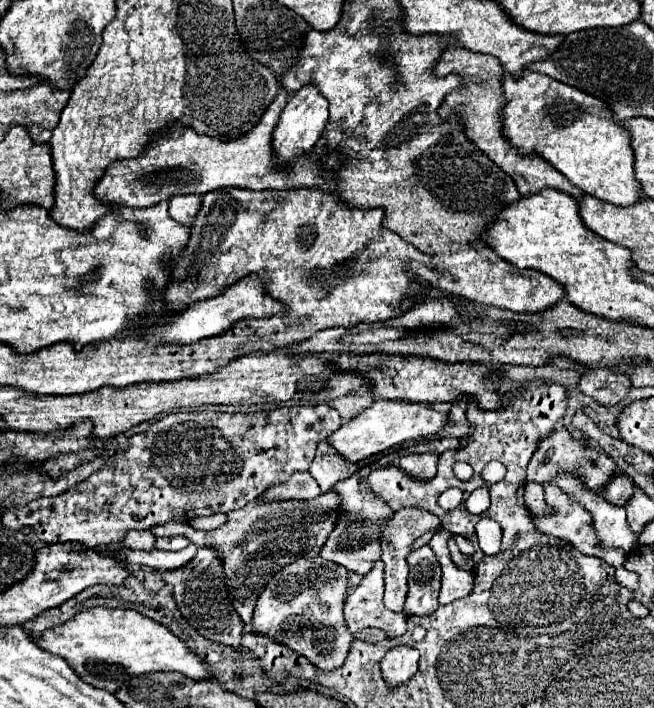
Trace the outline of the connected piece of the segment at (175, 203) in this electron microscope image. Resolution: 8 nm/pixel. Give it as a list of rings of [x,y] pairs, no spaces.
[[[173,196],[169,200],[168,212],[178,224],[192,224],[196,212],[200,210],[200,196]]]

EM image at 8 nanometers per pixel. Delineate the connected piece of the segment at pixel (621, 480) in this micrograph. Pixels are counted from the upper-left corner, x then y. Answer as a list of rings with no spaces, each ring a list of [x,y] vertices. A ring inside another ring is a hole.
[[[618,474],[616,478],[614,478],[614,482],[612,484],[608,484],[608,500],[612,502],[612,504],[618,504],[618,506],[622,506],[622,504],[626,504],[626,500],[632,496],[632,492],[634,492],[634,482],[630,480],[630,478],[626,478],[624,474]]]

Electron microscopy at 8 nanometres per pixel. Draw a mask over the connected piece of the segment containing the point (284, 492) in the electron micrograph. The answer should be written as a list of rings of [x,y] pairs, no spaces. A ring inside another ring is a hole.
[[[296,472],[284,484],[272,486],[264,494],[264,498],[268,500],[312,500],[320,494],[322,492],[320,492],[318,482],[312,476],[308,476],[308,472]]]

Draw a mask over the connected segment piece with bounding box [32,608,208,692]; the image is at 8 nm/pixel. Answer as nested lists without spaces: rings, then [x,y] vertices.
[[[90,608],[78,612],[72,620],[46,630],[40,638],[32,638],[42,650],[64,658],[70,668],[88,684],[116,692],[128,676],[148,672],[182,672],[194,680],[208,678],[208,666],[196,658],[166,626],[122,608]]]

